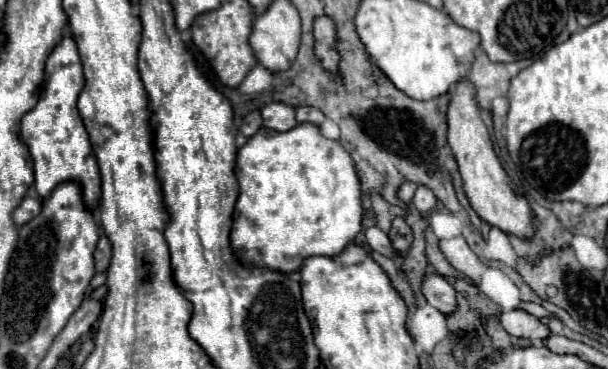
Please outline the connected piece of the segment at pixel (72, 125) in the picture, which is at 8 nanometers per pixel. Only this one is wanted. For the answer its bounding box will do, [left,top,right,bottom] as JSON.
[20,34,100,208]

